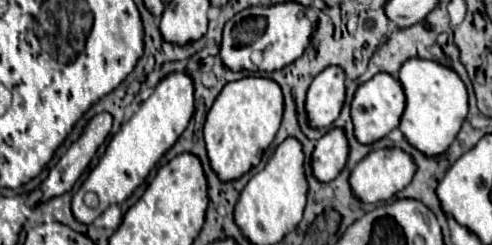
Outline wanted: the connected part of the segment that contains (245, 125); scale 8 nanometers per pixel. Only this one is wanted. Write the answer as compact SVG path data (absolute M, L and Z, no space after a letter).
M246 76L222 88L204 124L204 140L210 164L220 180L236 180L256 166L274 140L284 110L284 96L278 82L262 76Z

